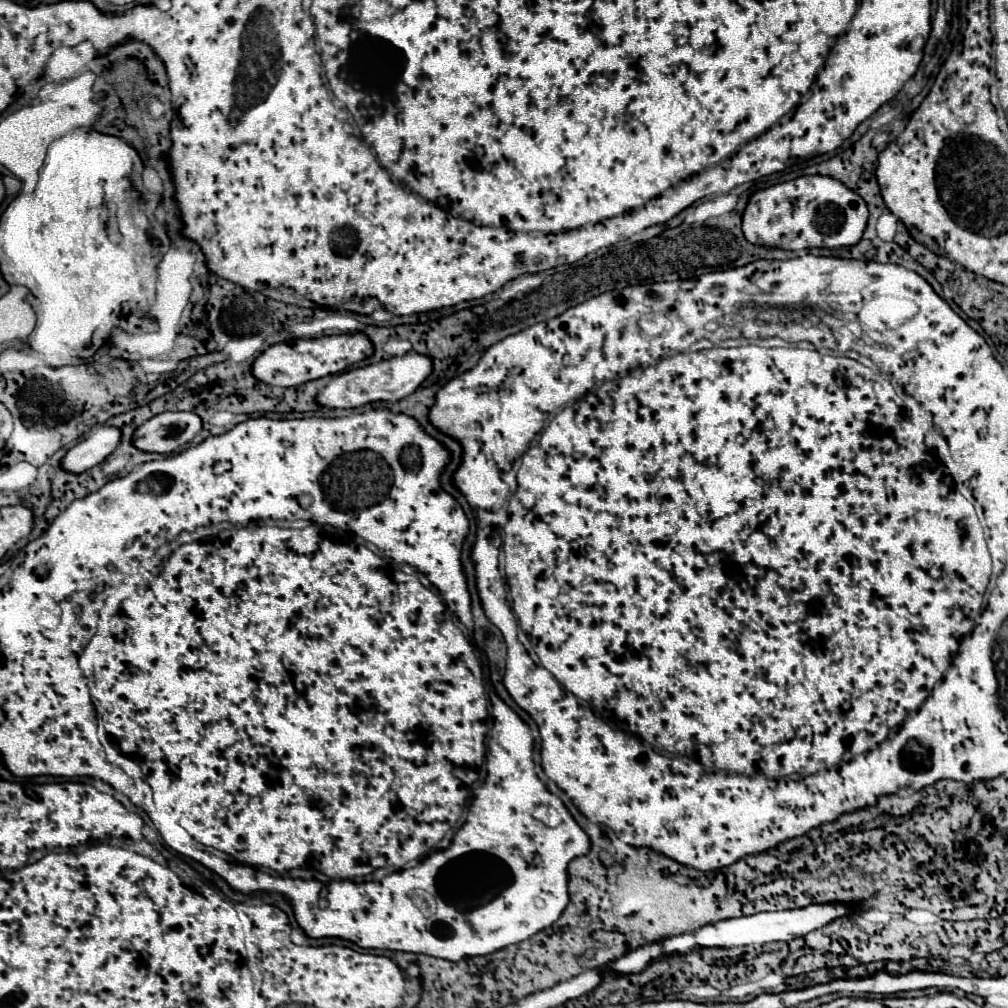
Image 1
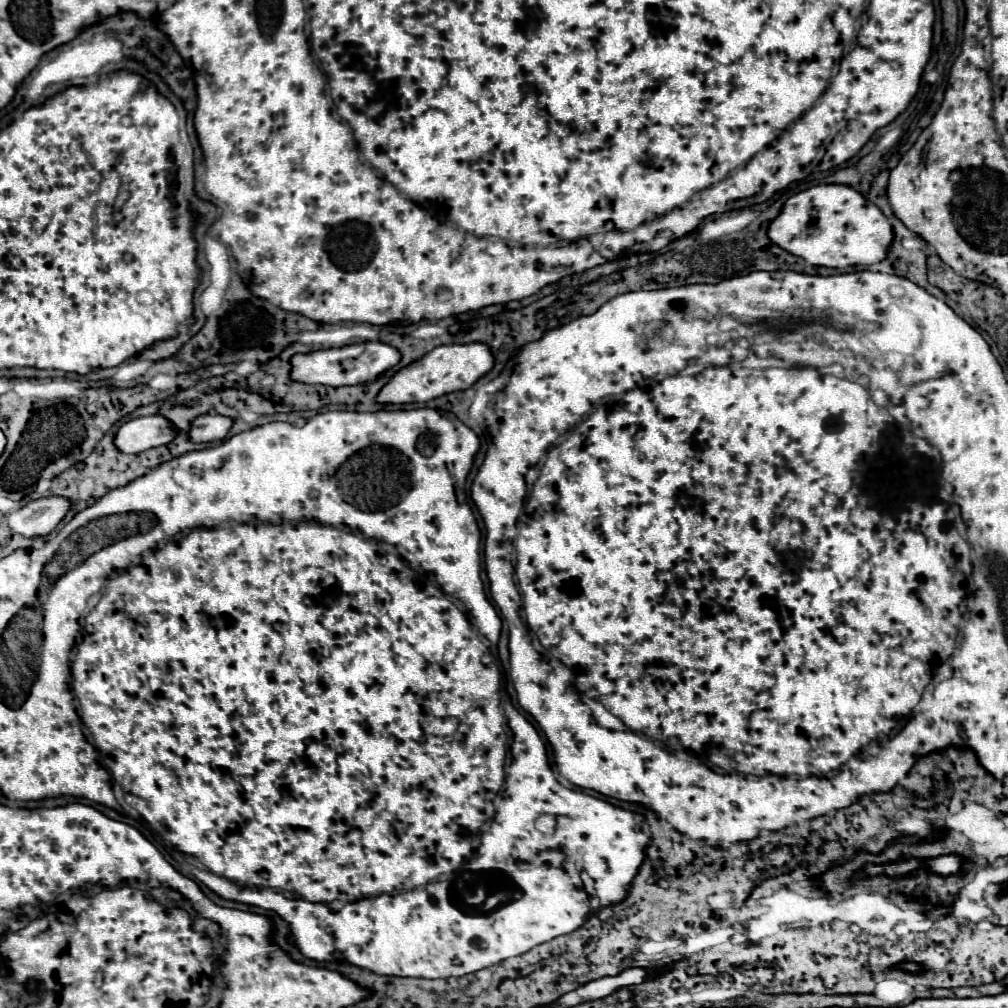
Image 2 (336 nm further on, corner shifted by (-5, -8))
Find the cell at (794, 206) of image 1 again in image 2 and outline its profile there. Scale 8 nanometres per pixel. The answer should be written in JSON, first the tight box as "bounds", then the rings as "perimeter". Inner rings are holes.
{"bounds":[768,185,894,269],"perimeter":[[[816,185],[816,187],[810,187],[806,191],[792,195],[784,203],[780,215],[768,227],[768,237],[774,245],[782,247],[784,251],[790,251],[796,257],[802,257],[810,265],[836,267],[836,269],[880,263],[886,257],[892,235],[894,235],[892,225],[888,223],[884,213],[848,185]]]}

